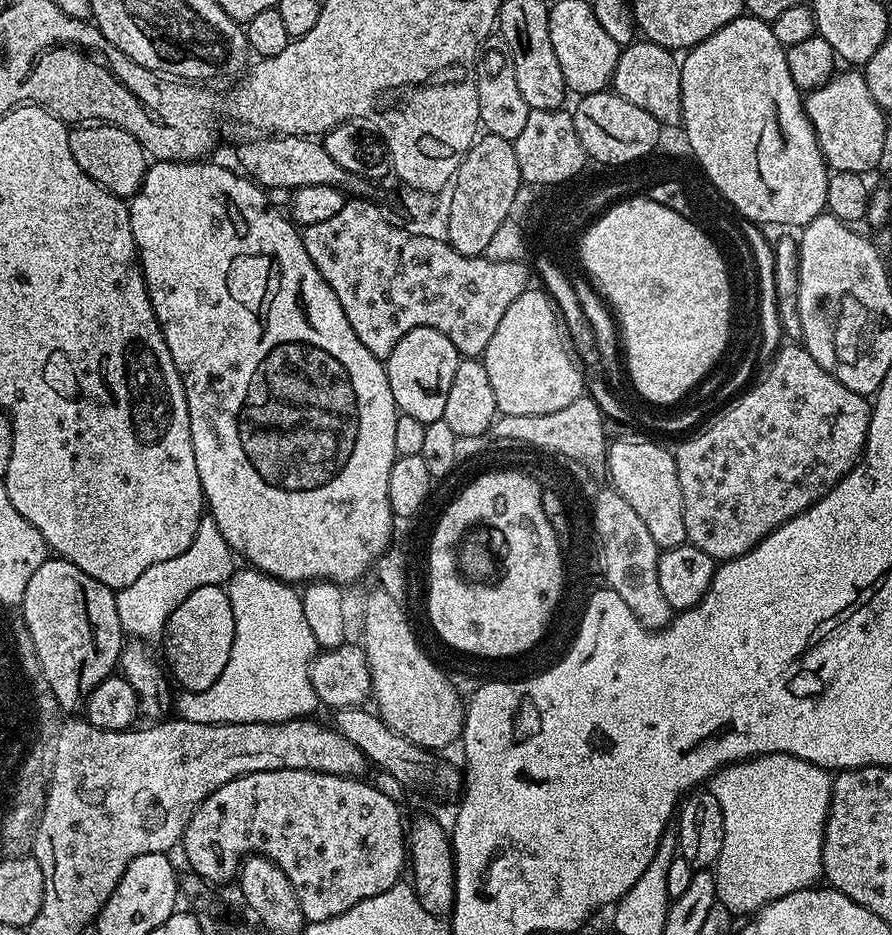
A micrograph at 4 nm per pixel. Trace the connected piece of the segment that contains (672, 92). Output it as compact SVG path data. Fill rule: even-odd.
M643 38L637 39L621 51L610 85L611 91L626 98L626 102L634 102L634 106L642 106L646 114L654 114L662 126L679 125L684 114L680 60L672 56L675 55L669 49Z

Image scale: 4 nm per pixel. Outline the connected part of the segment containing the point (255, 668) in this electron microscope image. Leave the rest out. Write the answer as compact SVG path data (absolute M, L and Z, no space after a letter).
M201 519L194 542L178 558L166 558L166 562L150 566L136 582L116 592L119 624L129 637L152 642L163 633L174 610L194 590L226 585L235 626L230 658L210 688L183 691L175 699L177 717L203 725L276 724L313 715L320 703L310 682L309 666L318 645L307 625L299 591L287 581L274 579L251 566L243 566L232 575L236 563L237 557L226 538L222 538L218 522Z

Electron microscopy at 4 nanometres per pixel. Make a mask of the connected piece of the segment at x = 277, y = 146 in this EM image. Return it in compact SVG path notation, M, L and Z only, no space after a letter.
M279 134L258 136L258 139L250 140L239 148L238 160L241 164L239 167L266 190L284 188L292 192L306 186L334 186L349 195L364 196L370 188L369 181L343 170L327 154L323 143L311 137Z

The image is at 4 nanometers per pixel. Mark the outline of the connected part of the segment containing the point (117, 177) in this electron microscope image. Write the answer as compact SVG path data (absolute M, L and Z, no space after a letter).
M88 122L83 126L73 127L68 137L70 154L74 154L74 162L78 162L78 166L82 166L89 178L110 194L130 198L142 186L150 160L144 147L126 130L115 128L113 124Z

